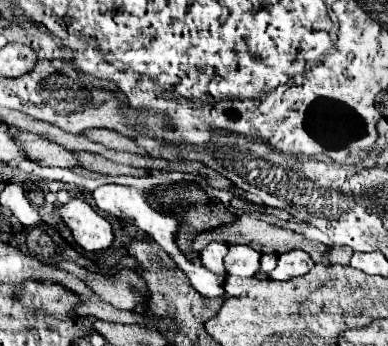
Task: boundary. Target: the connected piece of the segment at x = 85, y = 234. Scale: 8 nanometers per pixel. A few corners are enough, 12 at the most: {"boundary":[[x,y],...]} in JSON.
{"boundary":[[84,197],[60,207],[60,217],[86,253],[106,251],[110,223]]}

